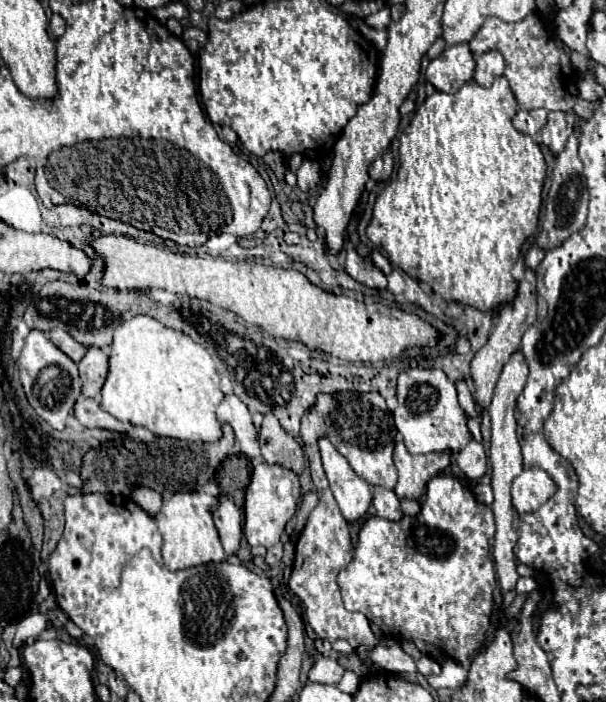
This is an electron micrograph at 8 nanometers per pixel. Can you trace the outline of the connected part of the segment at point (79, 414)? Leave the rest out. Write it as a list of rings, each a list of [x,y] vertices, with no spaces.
[[[79,397],[77,399],[77,403],[73,407],[73,415],[87,429],[101,427],[101,429],[111,429],[111,431],[119,431],[119,433],[127,431],[121,421],[111,417],[107,411],[101,409],[99,403],[95,403],[93,399],[87,399],[87,397]]]

